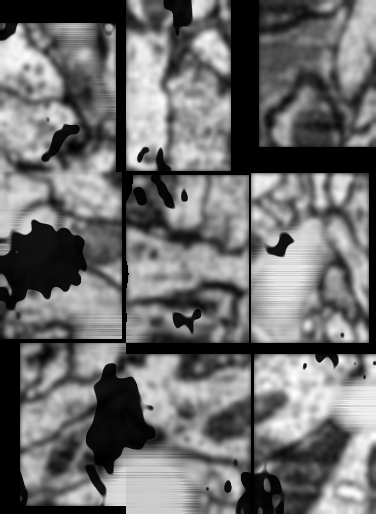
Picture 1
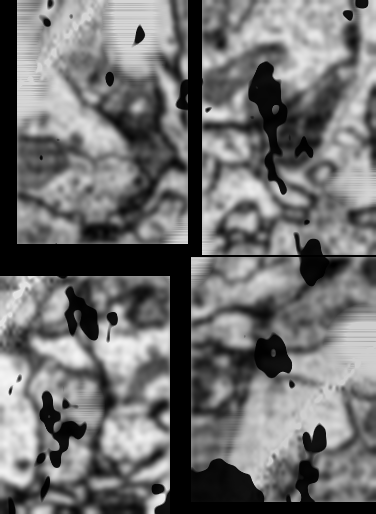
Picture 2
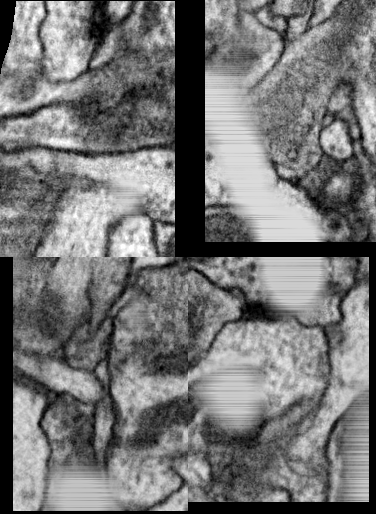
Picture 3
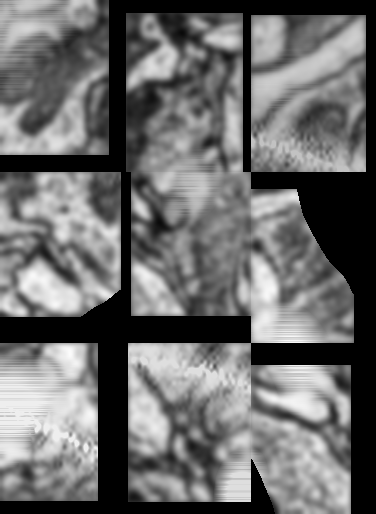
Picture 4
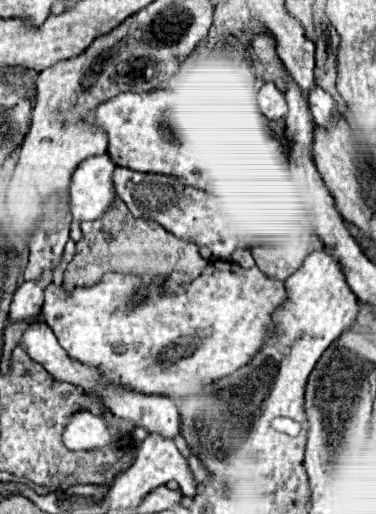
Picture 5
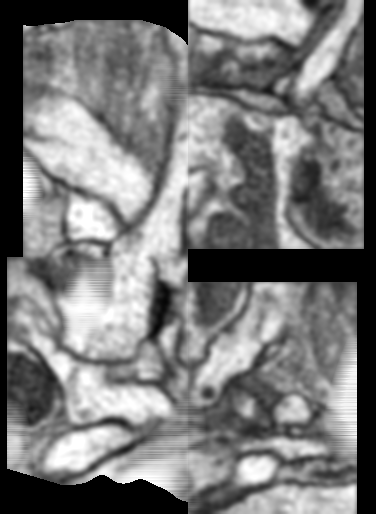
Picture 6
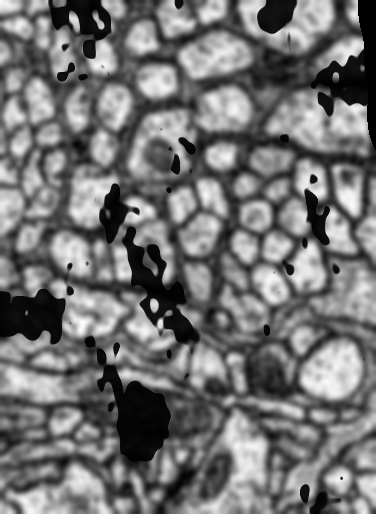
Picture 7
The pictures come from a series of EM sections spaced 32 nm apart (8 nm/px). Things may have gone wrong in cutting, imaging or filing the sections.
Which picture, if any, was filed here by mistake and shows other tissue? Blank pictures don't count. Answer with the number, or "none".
7

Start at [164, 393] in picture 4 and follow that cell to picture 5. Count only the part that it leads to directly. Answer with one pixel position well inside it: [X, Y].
[281, 261]

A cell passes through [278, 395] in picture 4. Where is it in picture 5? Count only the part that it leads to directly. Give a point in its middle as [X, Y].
[320, 104]

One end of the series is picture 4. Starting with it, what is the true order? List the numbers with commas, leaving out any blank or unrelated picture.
4, 6, 3, 2, 1, 5

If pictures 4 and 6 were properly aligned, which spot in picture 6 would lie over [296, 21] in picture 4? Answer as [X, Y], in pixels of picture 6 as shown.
[135, 149]

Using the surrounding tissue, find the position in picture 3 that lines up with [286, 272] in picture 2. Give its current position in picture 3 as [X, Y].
[113, 76]

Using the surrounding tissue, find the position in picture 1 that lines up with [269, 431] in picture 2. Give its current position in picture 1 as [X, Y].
[375, 32]

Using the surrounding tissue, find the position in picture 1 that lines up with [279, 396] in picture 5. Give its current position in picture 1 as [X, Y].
[347, 463]

